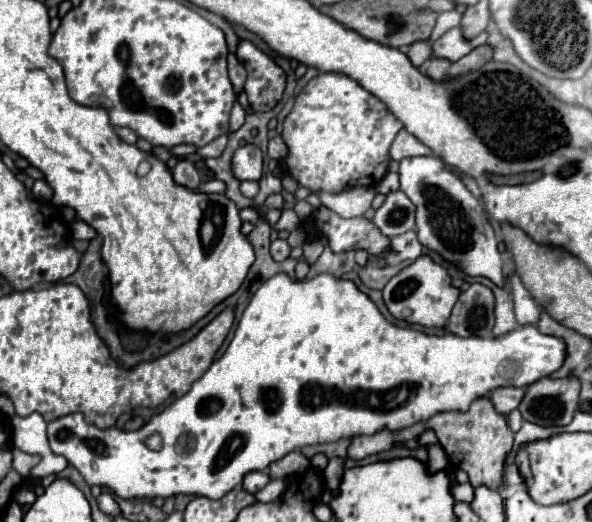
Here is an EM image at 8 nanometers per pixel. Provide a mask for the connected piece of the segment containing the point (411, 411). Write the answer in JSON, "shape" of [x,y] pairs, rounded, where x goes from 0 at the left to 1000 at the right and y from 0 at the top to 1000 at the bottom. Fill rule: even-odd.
{"shape":[[[465,525],[461,533],[448,536],[438,556],[427,563],[424,579],[417,582],[417,590],[410,594],[410,605],[397,628],[397,644],[390,651],[390,659],[383,663],[380,678],[360,693],[353,701],[353,709],[326,732],[323,747],[316,755],[309,755],[306,762],[296,762],[275,789],[262,793],[252,801],[252,808],[235,820],[235,824],[204,824],[198,816],[188,820],[164,820],[160,812],[147,812],[144,797],[137,789],[127,793],[113,793],[103,797],[90,808],[83,808],[79,820],[79,835],[83,835],[83,851],[86,862],[100,874],[110,874],[117,881],[117,889],[123,889],[133,908],[144,916],[144,923],[150,931],[177,931],[184,935],[198,954],[215,954],[215,958],[231,958],[231,954],[289,954],[299,946],[316,946],[316,950],[346,950],[356,958],[367,958],[373,950],[380,950],[387,939],[394,939],[397,931],[404,931],[410,923],[410,912],[431,900],[448,900],[454,889],[461,889],[465,881],[475,881],[485,866],[492,862],[505,862],[512,854],[522,851],[552,851],[552,847],[569,847],[576,839],[600,839],[606,831],[613,835],[627,835],[633,828],[644,828],[647,820],[660,824],[660,828],[674,828],[694,812],[704,812],[708,805],[725,805],[728,797],[742,793],[742,789],[789,789],[792,774],[813,759],[826,759],[836,743],[846,739],[894,739],[904,728],[924,724],[934,713],[941,713],[951,701],[951,690],[958,686],[958,659],[951,648],[941,644],[924,644],[914,640],[907,632],[907,625],[877,625],[867,636],[843,644],[843,648],[809,648],[809,644],[792,644],[792,648],[775,648],[769,640],[748,640],[748,644],[721,644],[708,632],[698,628],[674,628],[667,621],[660,621],[657,613],[650,613],[650,605],[640,598],[640,590],[633,586],[633,579],[610,559],[600,540],[593,536],[579,536],[579,533],[566,533],[563,525],[539,525],[532,533],[515,533],[515,536],[495,536],[485,525]],[[258,824],[269,824],[275,831],[279,854],[275,866],[258,866],[252,862],[238,839]]]}

